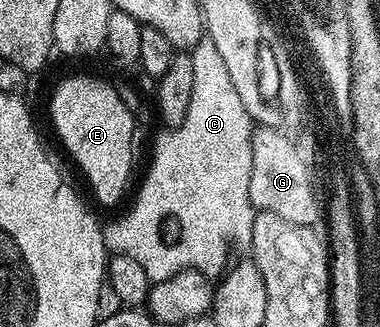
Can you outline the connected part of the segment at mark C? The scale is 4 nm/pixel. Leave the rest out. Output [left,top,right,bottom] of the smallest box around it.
[103,41,255,282]

